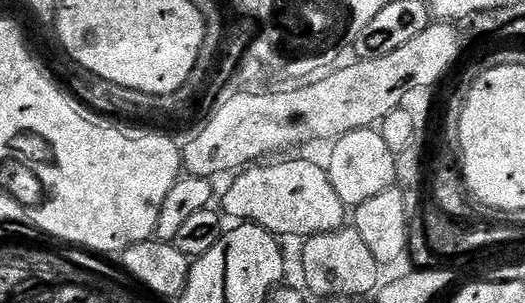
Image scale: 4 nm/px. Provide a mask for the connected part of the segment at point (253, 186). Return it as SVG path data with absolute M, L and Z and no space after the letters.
M299 158L296 162L291 160L275 160L270 164L255 164L242 172L236 173L230 179L231 187L223 194L223 206L221 210L228 219L238 220L240 223L253 222L256 226L265 228L270 234L282 236L284 234L296 234L304 240L313 234L324 234L334 230L344 229L346 220L349 218L349 208L337 196L337 191L329 180L326 169L315 162L306 162Z

